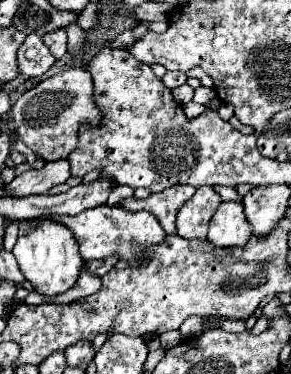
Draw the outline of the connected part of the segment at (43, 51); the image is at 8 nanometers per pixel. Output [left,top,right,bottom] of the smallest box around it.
[17,34,55,78]

